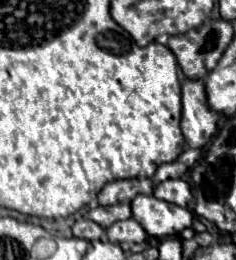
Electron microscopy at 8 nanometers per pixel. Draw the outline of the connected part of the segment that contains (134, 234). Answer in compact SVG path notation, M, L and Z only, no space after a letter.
M133 218L111 224L109 228L105 228L105 234L107 234L109 242L115 242L115 244L147 240L147 234L143 234L143 228Z

